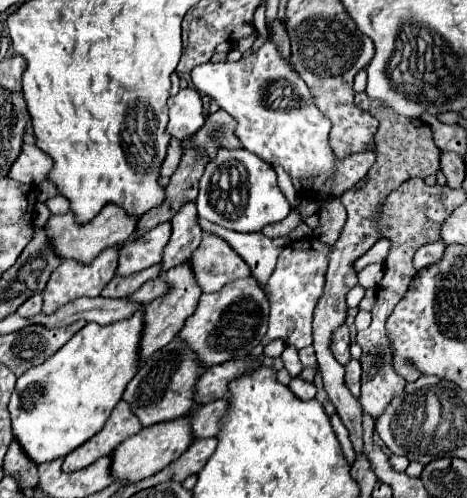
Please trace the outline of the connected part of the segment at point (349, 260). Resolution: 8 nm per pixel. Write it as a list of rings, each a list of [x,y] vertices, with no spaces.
[[[355,93],[355,105],[361,107],[363,111],[369,111],[373,117],[379,119],[379,131],[375,135],[375,151],[377,151],[377,161],[367,173],[367,181],[363,187],[353,185],[347,189],[339,199],[347,209],[347,223],[331,247],[329,253],[329,269],[327,269],[327,281],[325,281],[325,293],[321,297],[321,303],[317,305],[317,313],[313,317],[313,347],[317,353],[319,361],[319,371],[323,375],[325,391],[329,393],[329,399],[335,405],[335,411],[343,419],[345,427],[349,429],[355,453],[363,451],[363,409],[361,403],[349,393],[345,387],[345,367],[333,357],[331,353],[331,337],[333,333],[345,325],[347,317],[347,293],[357,285],[357,271],[353,263],[365,255],[379,239],[381,239],[381,205],[385,203],[387,195],[395,191],[401,183],[405,183],[409,177],[427,177],[435,175],[439,171],[439,161],[441,161],[441,149],[435,145],[433,131],[431,127],[421,121],[421,119],[405,119],[397,117],[391,109],[385,109],[379,101],[369,99],[365,93]]]

